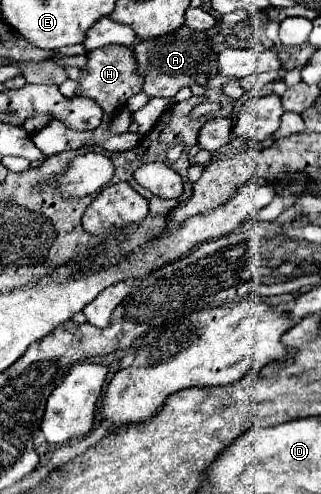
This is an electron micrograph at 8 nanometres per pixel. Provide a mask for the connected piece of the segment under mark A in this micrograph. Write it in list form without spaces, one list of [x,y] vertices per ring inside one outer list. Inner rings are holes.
[[[187,26],[179,28],[173,34],[163,38],[145,40],[135,44],[135,58],[137,58],[137,72],[145,78],[143,92],[151,98],[173,98],[183,86],[203,84],[205,78],[211,74],[207,56],[211,54],[213,46],[209,44],[209,36],[205,32],[191,32]]]

